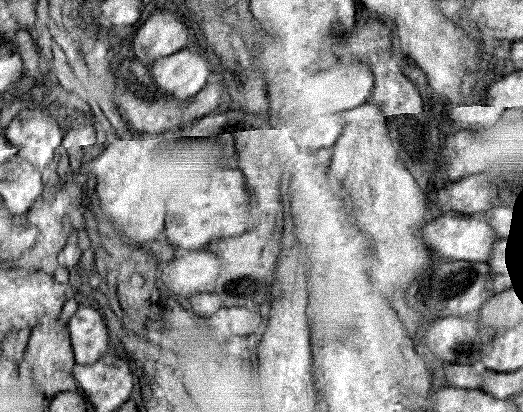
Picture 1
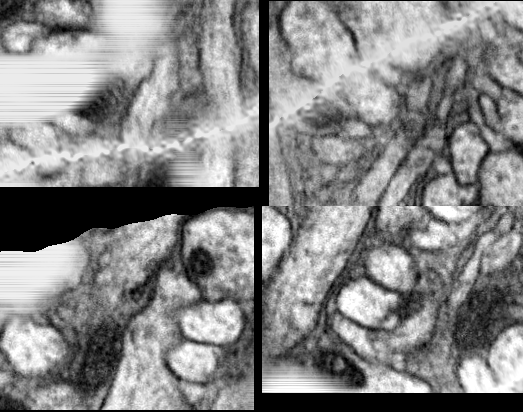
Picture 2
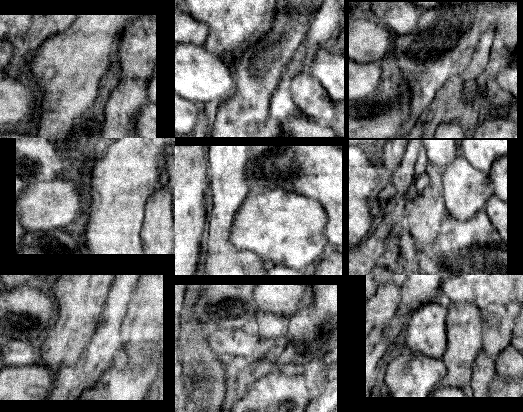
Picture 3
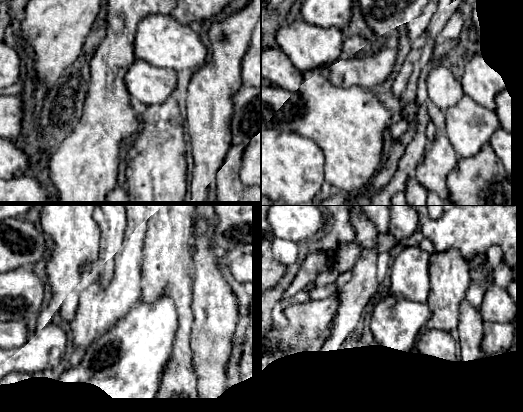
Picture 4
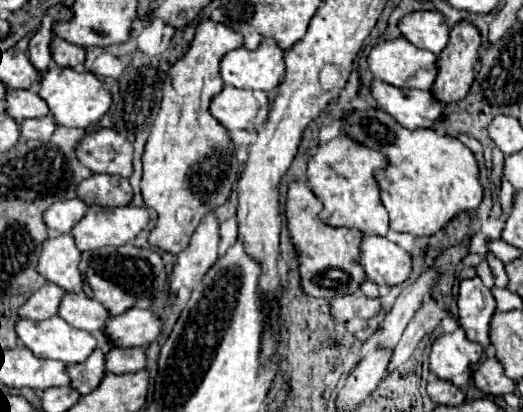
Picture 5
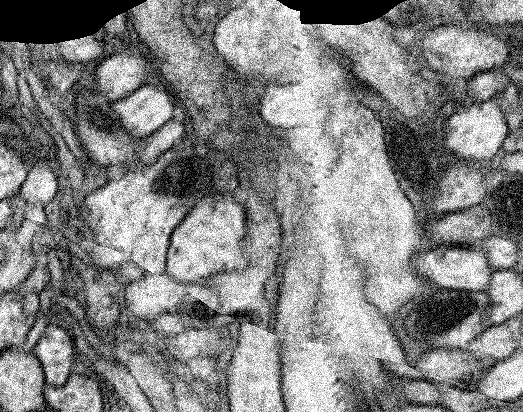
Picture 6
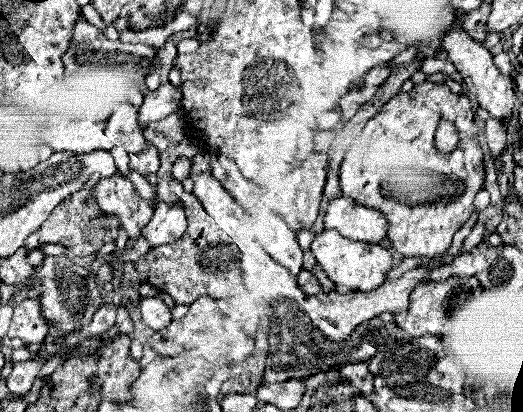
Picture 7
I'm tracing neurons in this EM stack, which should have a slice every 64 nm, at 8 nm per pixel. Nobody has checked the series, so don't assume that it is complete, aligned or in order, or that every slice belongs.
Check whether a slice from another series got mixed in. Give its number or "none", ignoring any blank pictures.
7

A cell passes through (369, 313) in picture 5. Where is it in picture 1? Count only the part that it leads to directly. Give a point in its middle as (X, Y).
(230, 321)

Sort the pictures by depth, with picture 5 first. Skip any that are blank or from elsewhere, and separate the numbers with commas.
5, 2, 6, 1, 4, 3

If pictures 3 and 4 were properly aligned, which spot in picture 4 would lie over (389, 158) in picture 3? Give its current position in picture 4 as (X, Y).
(390, 97)

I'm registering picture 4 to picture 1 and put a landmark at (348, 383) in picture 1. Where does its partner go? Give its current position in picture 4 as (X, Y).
(154, 335)

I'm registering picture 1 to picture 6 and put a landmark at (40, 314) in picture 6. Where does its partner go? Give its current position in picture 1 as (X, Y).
(71, 294)

